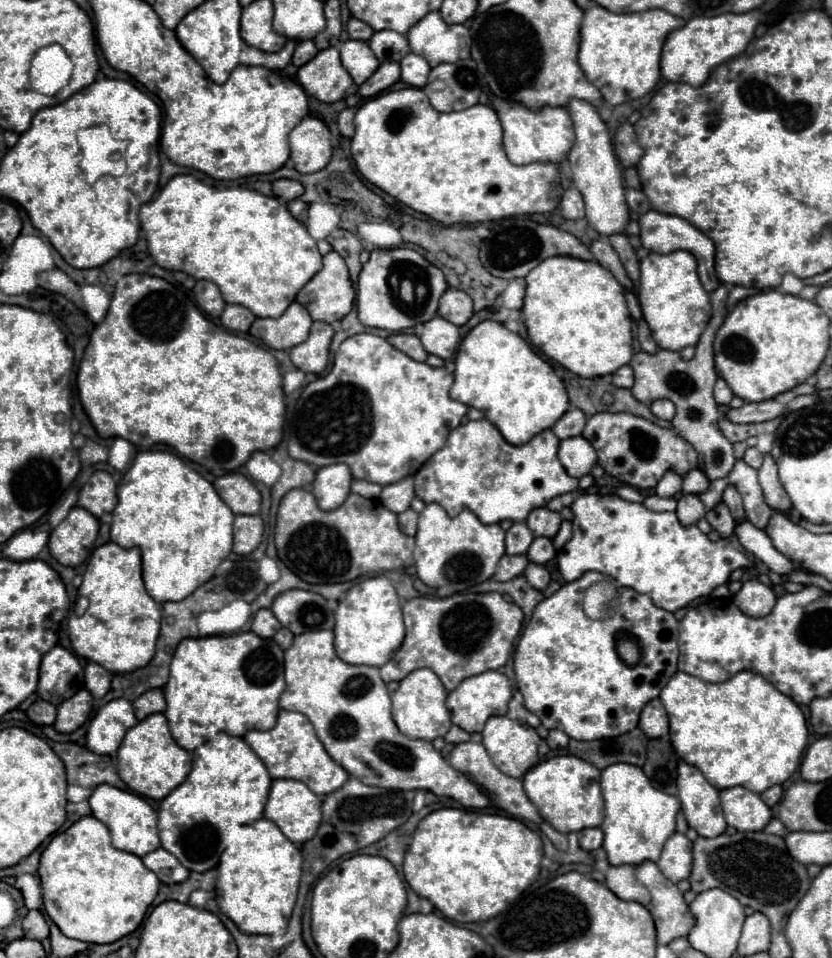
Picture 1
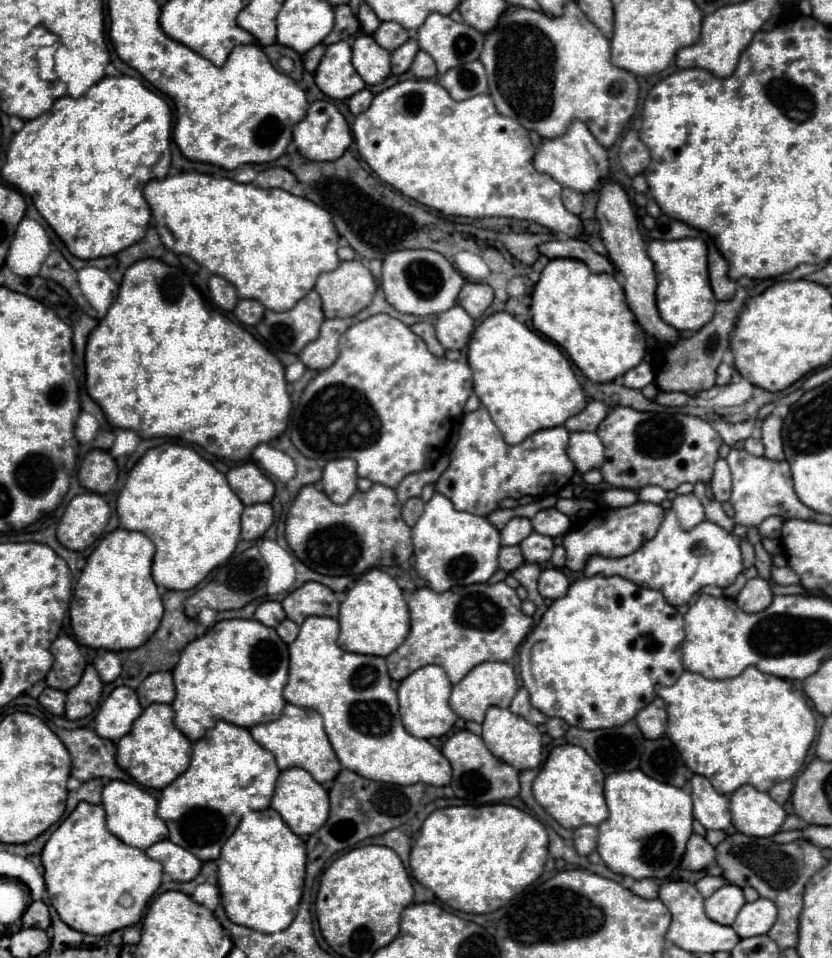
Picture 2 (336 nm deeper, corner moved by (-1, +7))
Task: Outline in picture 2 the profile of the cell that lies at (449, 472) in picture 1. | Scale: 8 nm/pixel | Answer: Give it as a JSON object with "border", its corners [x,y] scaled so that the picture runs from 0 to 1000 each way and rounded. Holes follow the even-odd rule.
{"border":[[[579,424],[579,426],[575,426],[575,428],[570,428],[570,430],[558,434],[553,451],[550,451],[550,461],[543,468],[541,486],[526,499],[524,514],[538,518],[548,532],[558,532],[558,534],[575,537],[575,539],[584,539],[591,532],[596,532],[599,524],[606,522],[606,520],[623,522],[627,518],[661,518],[661,516],[671,516],[685,503],[685,499],[692,493],[690,484],[680,476],[683,455],[685,453],[683,453],[683,449],[678,445],[668,445],[668,447],[647,449],[639,455],[635,455],[630,461],[625,461],[620,466],[613,466],[613,463],[606,461],[601,449],[591,441],[587,428]]]}

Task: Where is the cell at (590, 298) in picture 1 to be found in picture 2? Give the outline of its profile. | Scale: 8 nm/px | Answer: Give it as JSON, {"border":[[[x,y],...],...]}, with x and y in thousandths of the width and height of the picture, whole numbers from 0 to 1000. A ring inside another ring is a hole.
{"border":[[[688,269],[661,271],[642,299],[637,324],[642,342],[678,363],[712,399],[736,399],[774,376],[776,347],[764,338],[750,303],[736,286],[714,286]]]}

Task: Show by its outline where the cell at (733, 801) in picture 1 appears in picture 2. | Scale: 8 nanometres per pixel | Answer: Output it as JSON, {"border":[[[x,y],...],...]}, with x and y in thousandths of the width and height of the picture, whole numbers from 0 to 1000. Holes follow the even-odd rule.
{"border":[[[899,818],[877,831],[877,848],[882,864],[904,875],[930,873],[945,856],[945,848],[935,837]]]}

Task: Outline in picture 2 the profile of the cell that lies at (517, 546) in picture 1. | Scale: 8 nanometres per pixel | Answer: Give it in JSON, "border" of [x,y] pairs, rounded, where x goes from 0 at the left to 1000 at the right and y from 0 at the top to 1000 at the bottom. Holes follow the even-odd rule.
{"border":[[[615,541],[608,551],[601,555],[601,564],[603,570],[618,570],[625,568],[632,559],[637,559],[639,555],[639,547],[635,541]]]}

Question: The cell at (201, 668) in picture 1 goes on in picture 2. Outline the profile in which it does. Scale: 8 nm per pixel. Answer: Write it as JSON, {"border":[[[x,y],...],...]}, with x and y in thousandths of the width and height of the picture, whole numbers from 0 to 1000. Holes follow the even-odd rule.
{"border":[[[267,647],[221,676],[207,704],[212,714],[212,729],[207,733],[212,743],[209,756],[228,775],[236,775],[262,752],[272,752],[291,760],[303,760],[339,747],[339,739],[344,737],[339,720],[346,712],[346,674],[329,656],[315,653],[310,647]]]}

